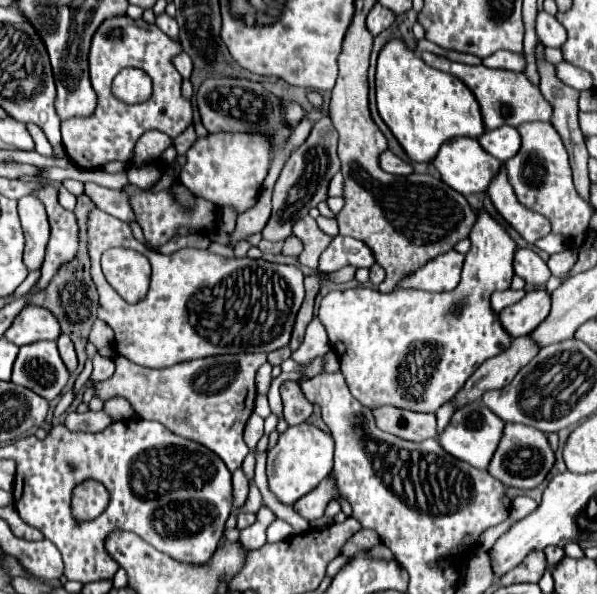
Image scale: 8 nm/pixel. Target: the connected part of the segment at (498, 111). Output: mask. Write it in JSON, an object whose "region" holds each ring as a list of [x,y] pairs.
{"region":[[[422,52],[422,60],[432,68],[438,68],[442,72],[448,72],[448,74],[460,78],[474,92],[474,96],[480,104],[480,110],[482,110],[486,130],[496,130],[498,126],[514,126],[516,128],[524,122],[550,122],[552,120],[550,102],[546,102],[546,98],[542,96],[538,86],[534,82],[530,82],[524,72],[488,68],[484,64],[468,66],[468,64],[460,64],[460,62],[452,62],[448,58],[436,56],[432,52]]]}

